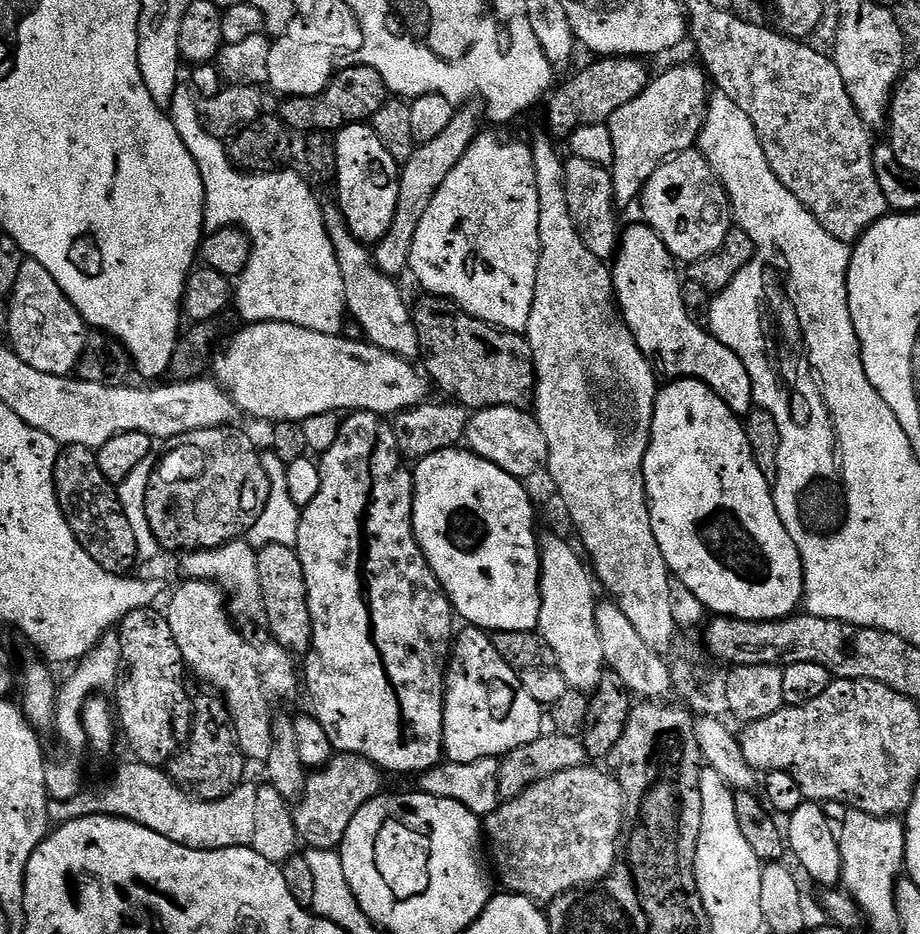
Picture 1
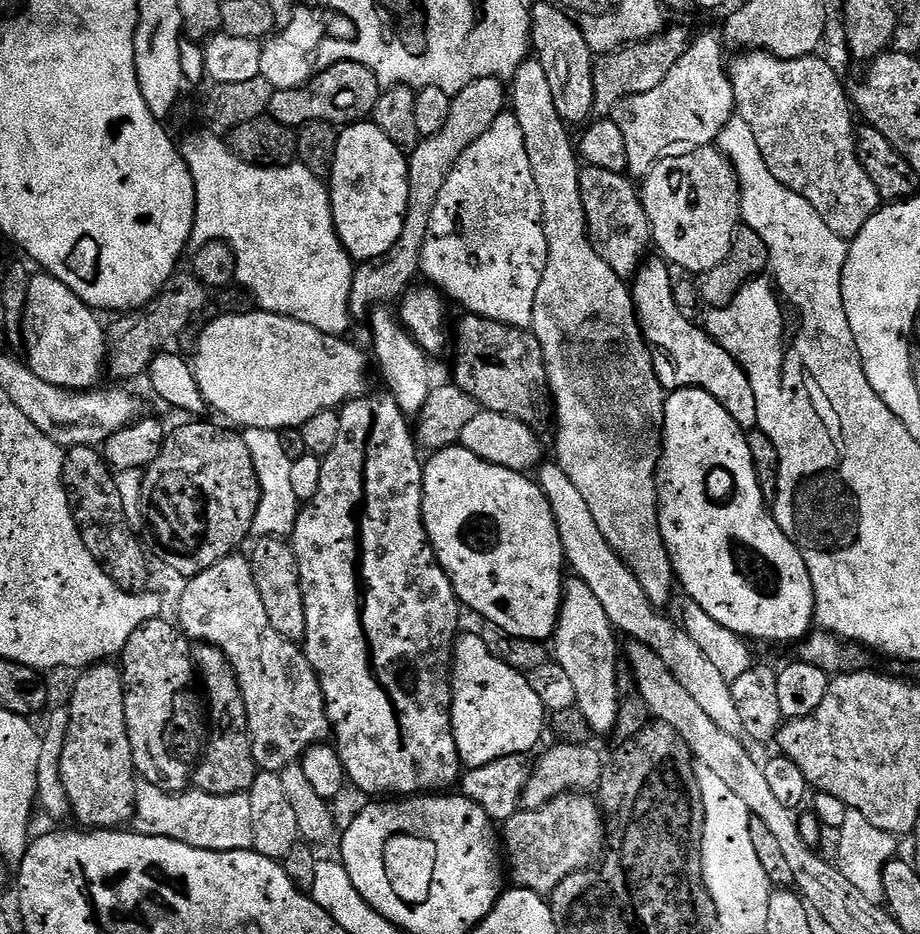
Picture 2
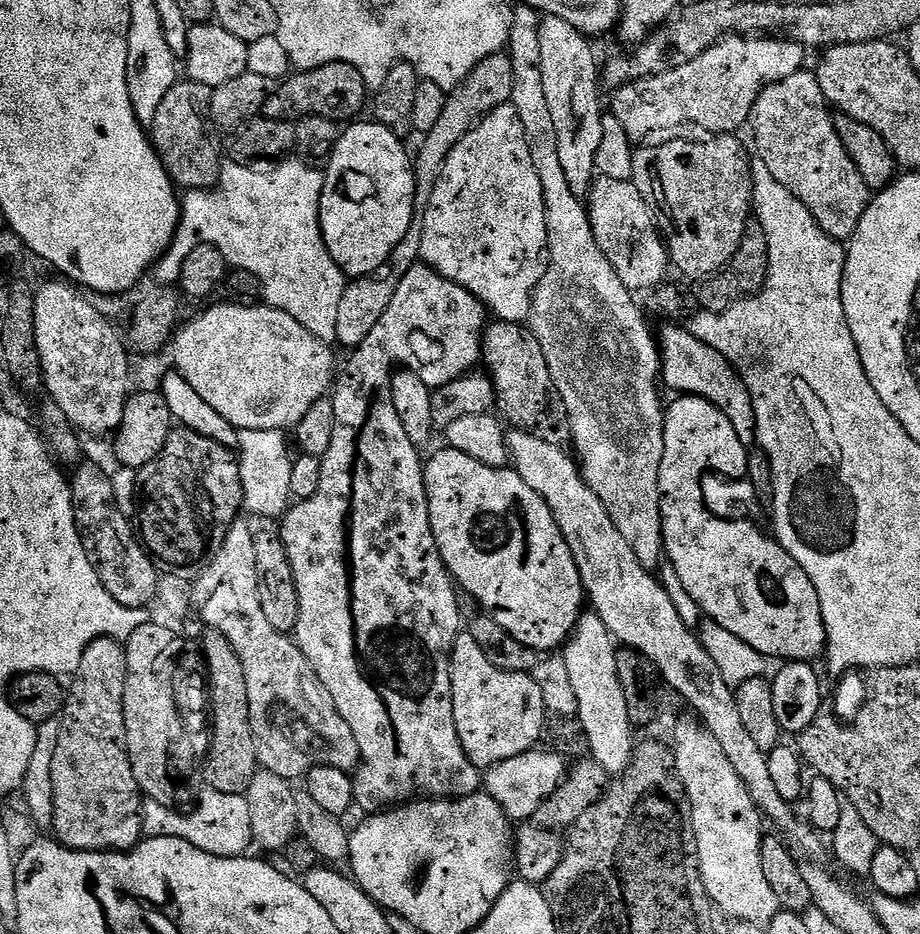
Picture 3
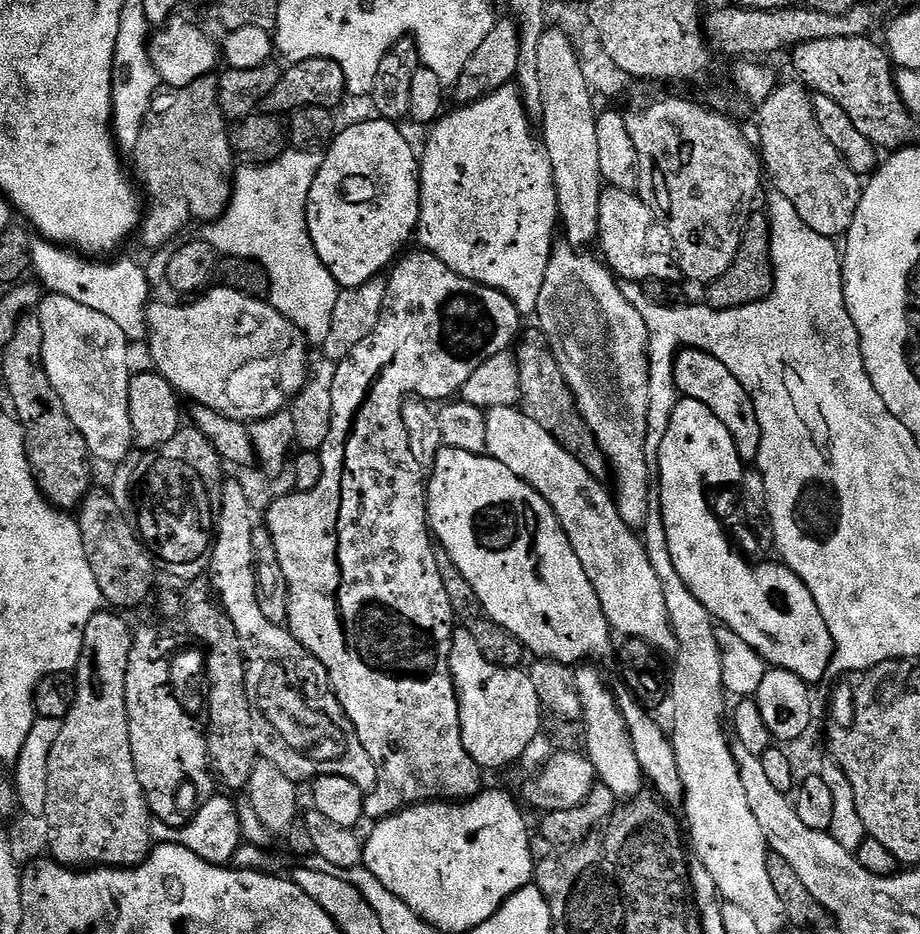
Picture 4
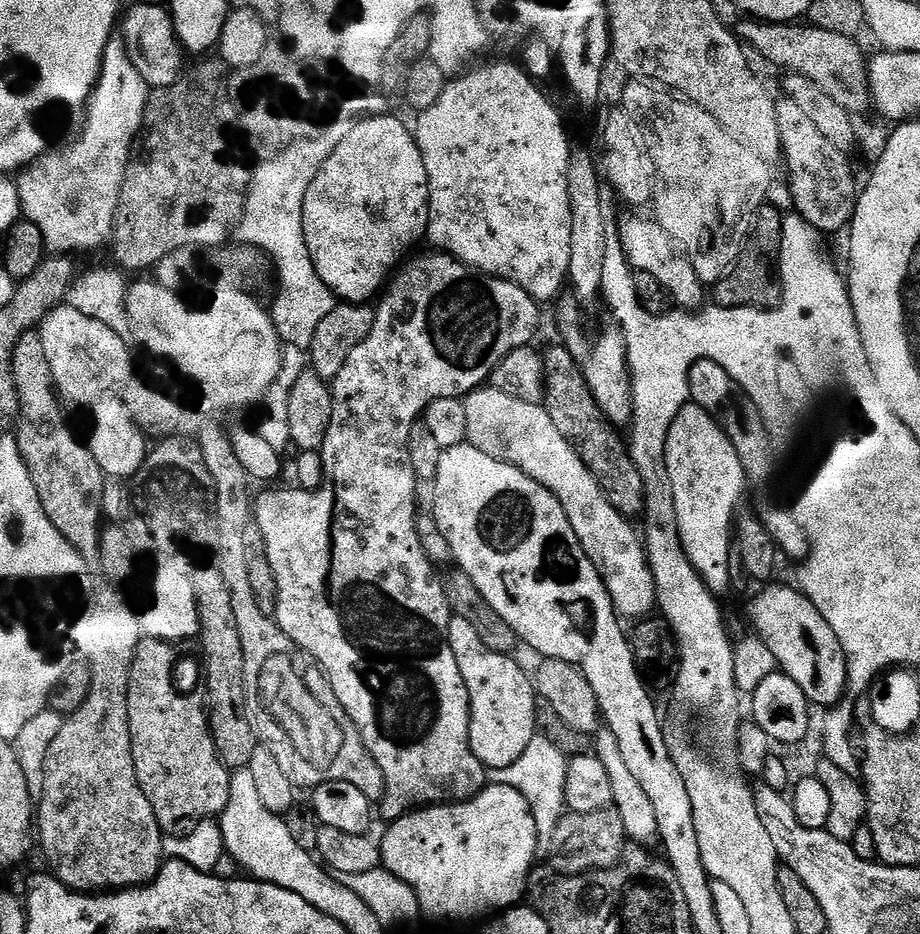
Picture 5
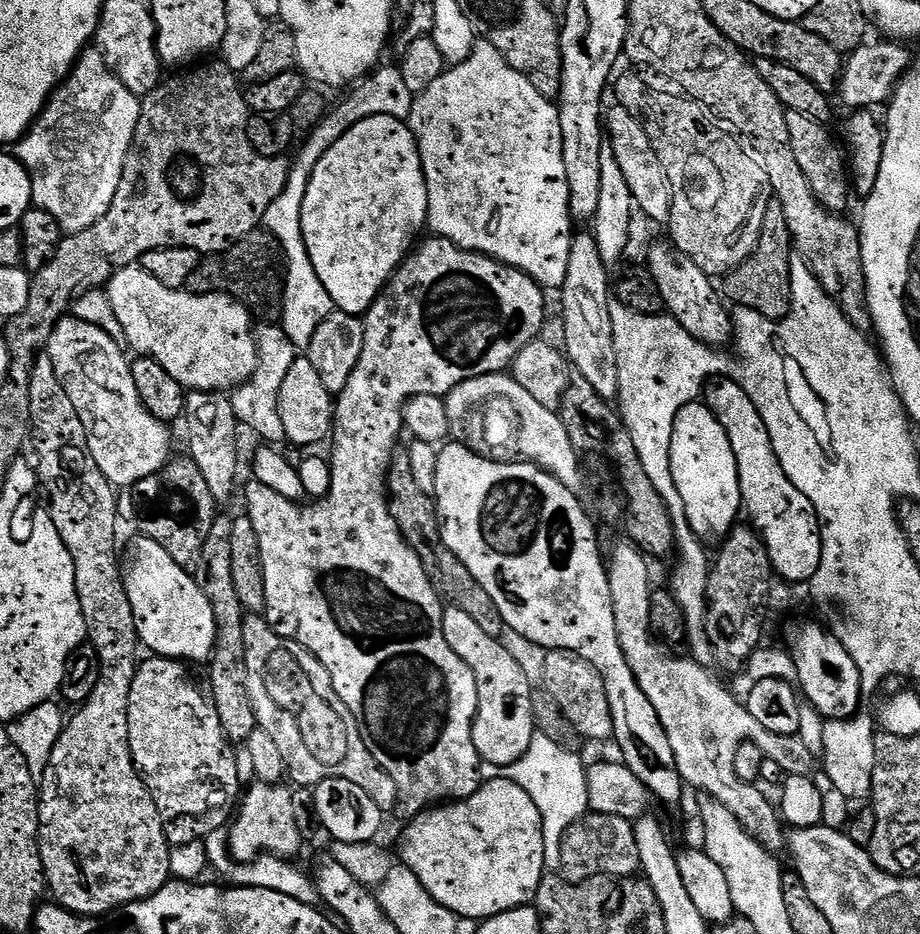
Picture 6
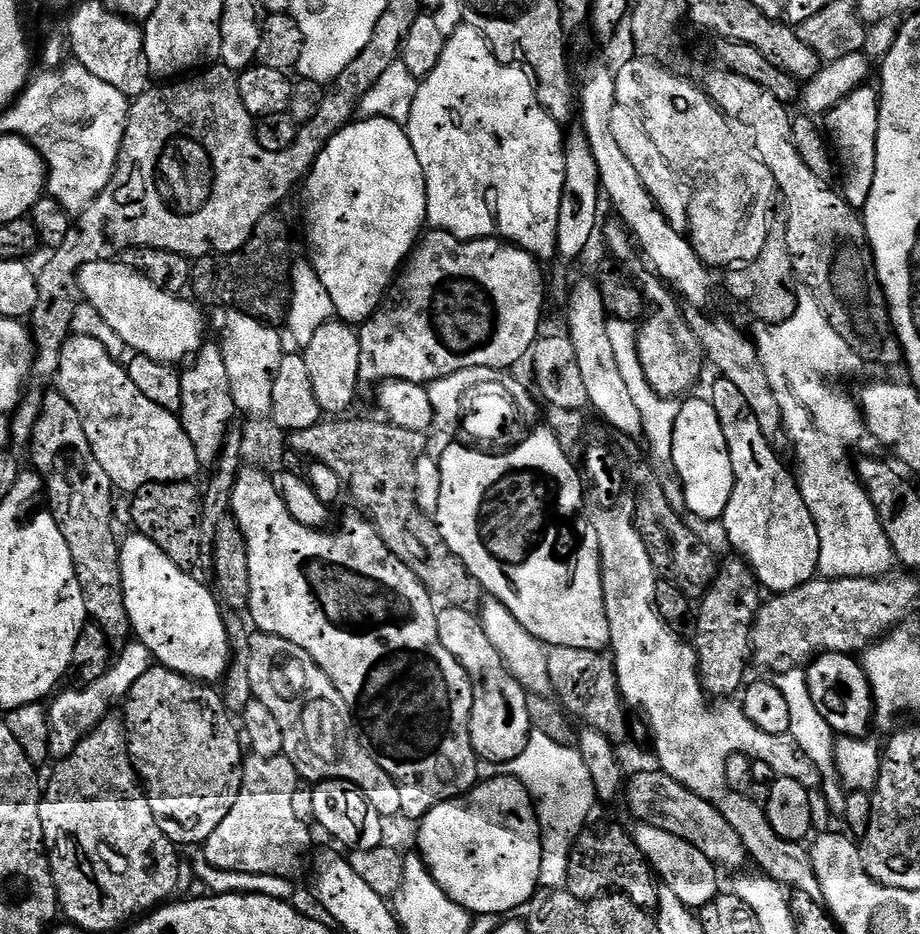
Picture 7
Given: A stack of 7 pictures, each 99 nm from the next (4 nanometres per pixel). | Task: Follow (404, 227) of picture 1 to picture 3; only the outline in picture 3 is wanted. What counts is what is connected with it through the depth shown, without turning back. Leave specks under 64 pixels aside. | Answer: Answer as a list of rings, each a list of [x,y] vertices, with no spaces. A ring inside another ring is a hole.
[[[507,51],[495,52],[490,58],[482,58],[478,66],[466,74],[466,78],[452,89],[446,98],[446,106],[442,106],[442,114],[434,130],[423,133],[420,149],[414,152],[414,167],[416,170],[416,203],[427,206],[432,197],[432,191],[440,172],[444,168],[444,162],[450,150],[454,148],[466,133],[480,121],[486,112],[492,112],[498,106],[509,103],[511,98],[511,86],[513,85],[513,67]],[[412,223],[406,238],[402,238],[402,242],[394,246],[390,258],[386,258],[386,262],[382,262],[378,270],[349,279],[345,283],[342,302],[338,302],[338,328],[335,339],[337,345],[341,344],[345,350],[357,348],[362,338],[366,338],[366,334],[370,334],[370,330],[378,326],[378,318],[386,314],[386,306],[390,306],[390,298],[394,298],[394,290],[398,290],[398,282],[402,282],[404,275],[420,260],[421,238],[422,223]]]

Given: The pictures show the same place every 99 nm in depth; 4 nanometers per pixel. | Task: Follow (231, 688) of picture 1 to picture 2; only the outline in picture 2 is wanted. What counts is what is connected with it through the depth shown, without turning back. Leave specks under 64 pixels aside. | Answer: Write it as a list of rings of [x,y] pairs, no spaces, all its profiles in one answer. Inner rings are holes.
[[[233,554],[214,562],[210,570],[202,570],[202,574],[191,577],[185,583],[188,585],[180,596],[178,627],[189,641],[209,644],[224,653],[238,678],[238,686],[246,702],[248,737],[256,767],[261,772],[280,773],[286,766],[297,763],[313,744],[327,741],[332,732],[332,723],[328,720],[316,671],[310,666],[299,643],[282,638],[282,634],[270,626],[266,606],[262,606],[262,596],[258,594],[258,586],[254,582],[252,561],[247,555],[240,555]]]

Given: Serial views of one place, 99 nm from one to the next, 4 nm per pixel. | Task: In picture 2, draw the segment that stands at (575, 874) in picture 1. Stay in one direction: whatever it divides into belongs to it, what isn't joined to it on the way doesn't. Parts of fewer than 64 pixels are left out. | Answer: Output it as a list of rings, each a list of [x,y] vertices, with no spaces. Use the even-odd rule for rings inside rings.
[[[564,792],[558,798],[554,798],[550,802],[546,802],[546,806],[538,806],[536,810],[518,810],[510,817],[509,820],[503,821],[502,824],[502,852],[506,857],[506,872],[512,875],[511,883],[517,888],[529,888],[531,892],[539,892],[541,894],[551,894],[554,889],[566,877],[575,872],[582,872],[591,869],[597,863],[598,857],[603,853],[606,847],[606,825],[600,810],[599,803],[595,799],[591,800],[591,795],[582,792]]]

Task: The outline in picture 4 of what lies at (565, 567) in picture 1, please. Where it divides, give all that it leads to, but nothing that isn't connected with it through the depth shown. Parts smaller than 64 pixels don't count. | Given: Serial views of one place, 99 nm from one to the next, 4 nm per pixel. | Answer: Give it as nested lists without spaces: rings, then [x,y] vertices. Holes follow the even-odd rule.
[[[580,666],[575,669],[578,698],[582,698],[582,721],[589,742],[586,755],[594,766],[597,781],[608,787],[616,797],[639,796],[645,789],[646,781],[644,771],[638,766],[638,758],[634,758],[634,746],[622,718],[620,701],[617,693],[608,689],[603,674],[592,667],[596,666]]]

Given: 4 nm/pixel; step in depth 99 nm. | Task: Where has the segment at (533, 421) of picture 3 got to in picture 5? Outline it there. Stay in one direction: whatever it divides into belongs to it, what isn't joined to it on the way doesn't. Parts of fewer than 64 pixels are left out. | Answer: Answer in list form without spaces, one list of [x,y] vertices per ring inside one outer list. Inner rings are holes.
[[[563,346],[543,349],[544,364],[544,399],[542,407],[548,412],[550,422],[558,426],[558,434],[566,438],[566,442],[582,458],[586,470],[594,474],[600,483],[600,489],[608,497],[610,506],[618,510],[618,514],[636,518],[644,510],[644,487],[642,474],[638,474],[638,466],[634,466],[632,456],[628,452],[625,437],[618,433],[617,425],[609,424],[602,414],[578,362]]]

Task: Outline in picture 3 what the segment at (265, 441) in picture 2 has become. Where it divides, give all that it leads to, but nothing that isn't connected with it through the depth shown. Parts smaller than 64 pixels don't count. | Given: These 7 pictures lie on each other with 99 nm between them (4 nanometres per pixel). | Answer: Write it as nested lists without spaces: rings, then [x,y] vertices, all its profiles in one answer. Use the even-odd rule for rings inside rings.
[[[241,428],[238,431],[238,459],[240,461],[240,477],[242,478],[242,490],[244,491],[244,508],[252,511],[254,515],[261,516],[264,522],[272,522],[275,518],[283,517],[290,507],[293,499],[290,490],[290,470],[292,469],[293,457],[288,456],[288,440],[281,430],[246,430]]]

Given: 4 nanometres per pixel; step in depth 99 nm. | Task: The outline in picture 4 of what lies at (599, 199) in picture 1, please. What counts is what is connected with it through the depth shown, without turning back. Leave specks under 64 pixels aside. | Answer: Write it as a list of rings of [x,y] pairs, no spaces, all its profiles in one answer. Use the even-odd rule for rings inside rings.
[[[605,187],[598,206],[599,255],[621,281],[667,280],[676,282],[682,273],[670,230],[636,192]]]

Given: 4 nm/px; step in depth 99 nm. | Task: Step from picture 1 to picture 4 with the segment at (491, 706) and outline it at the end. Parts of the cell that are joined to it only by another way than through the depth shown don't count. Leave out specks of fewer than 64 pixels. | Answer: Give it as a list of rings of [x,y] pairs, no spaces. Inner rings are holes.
[[[457,627],[452,633],[450,646],[450,674],[456,683],[462,746],[466,746],[466,754],[470,754],[482,770],[504,768],[515,760],[517,763],[526,746],[530,746],[530,742],[542,732],[540,699],[527,671],[494,666],[468,631]]]

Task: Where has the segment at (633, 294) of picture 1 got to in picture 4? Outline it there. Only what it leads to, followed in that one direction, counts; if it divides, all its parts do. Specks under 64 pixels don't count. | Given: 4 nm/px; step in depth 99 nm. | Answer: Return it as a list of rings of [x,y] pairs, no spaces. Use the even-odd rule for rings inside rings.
[[[685,348],[679,353],[672,367],[676,391],[681,397],[702,402],[702,406],[710,406],[710,410],[730,430],[734,438],[734,446],[738,446],[740,459],[745,462],[755,461],[756,455],[760,452],[760,443],[762,442],[762,430],[758,426],[758,414],[754,410],[754,402],[750,394],[726,370],[723,359],[718,356],[711,356],[709,352],[703,352],[697,348]]]

